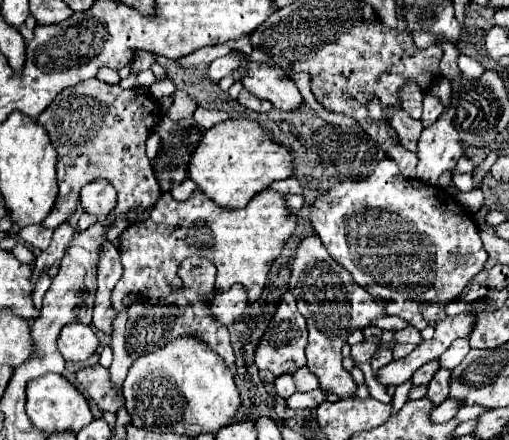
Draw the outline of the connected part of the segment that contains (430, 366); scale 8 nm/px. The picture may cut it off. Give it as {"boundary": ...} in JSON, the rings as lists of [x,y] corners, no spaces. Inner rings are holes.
{"boundary":[[[430,361],[422,365],[414,375],[412,375],[412,385],[428,385],[432,375],[438,371],[438,361]]]}

